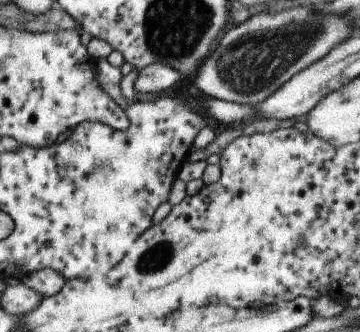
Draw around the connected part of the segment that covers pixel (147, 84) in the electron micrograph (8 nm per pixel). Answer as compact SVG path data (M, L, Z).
M152 63L139 69L133 82L134 90L139 93L159 93L169 89L180 77L173 67L165 64Z

